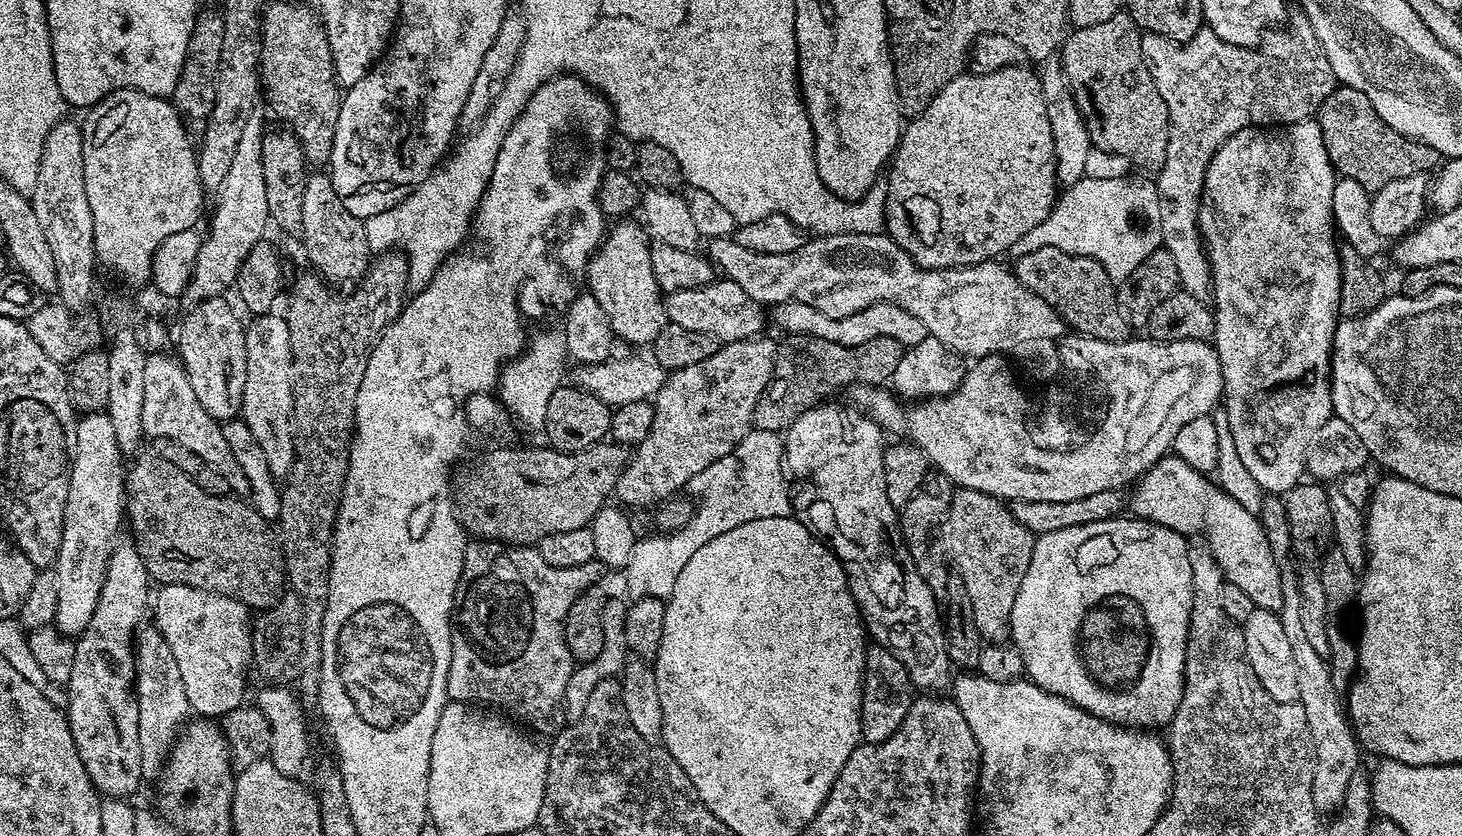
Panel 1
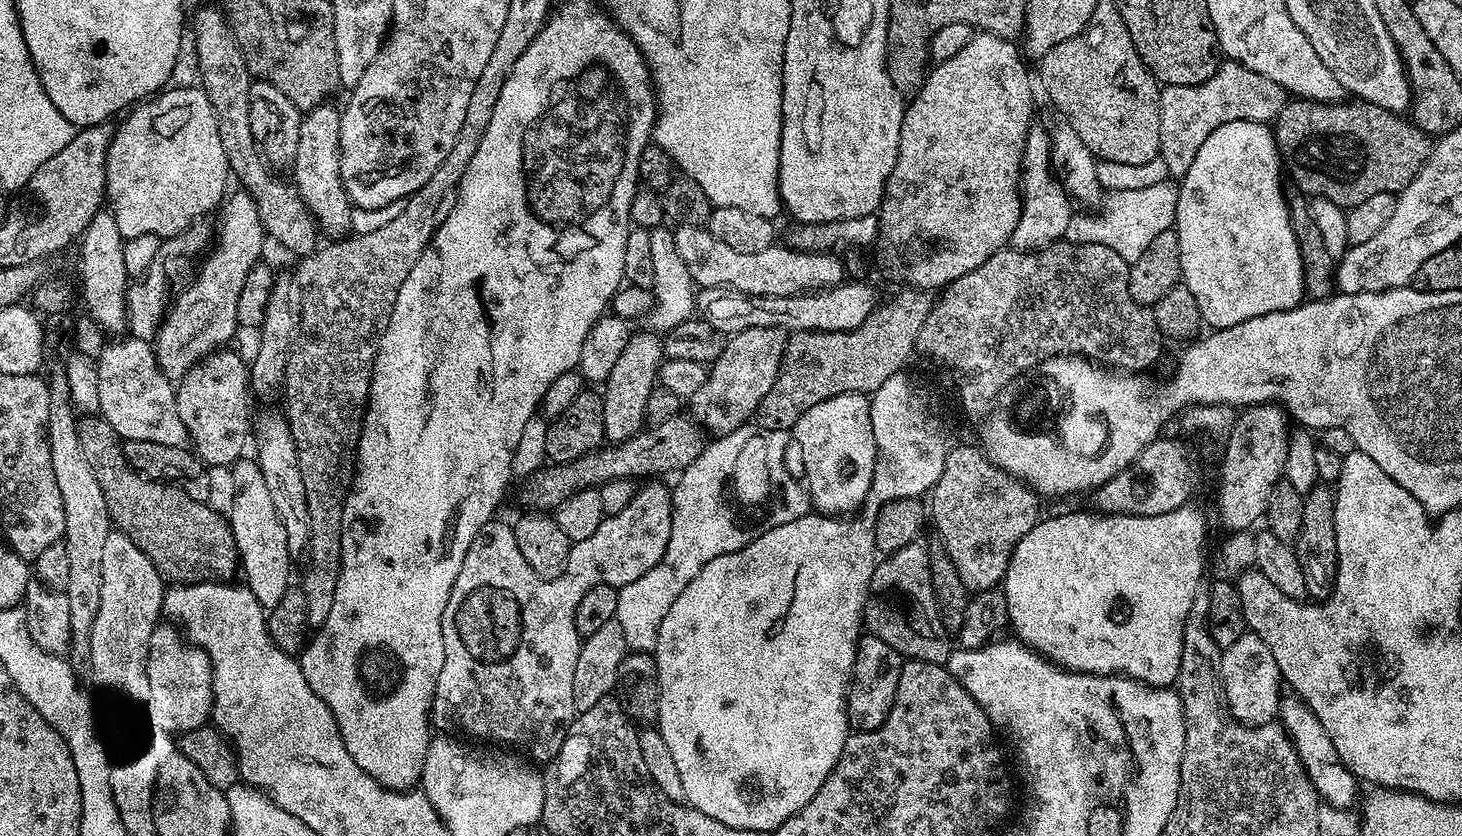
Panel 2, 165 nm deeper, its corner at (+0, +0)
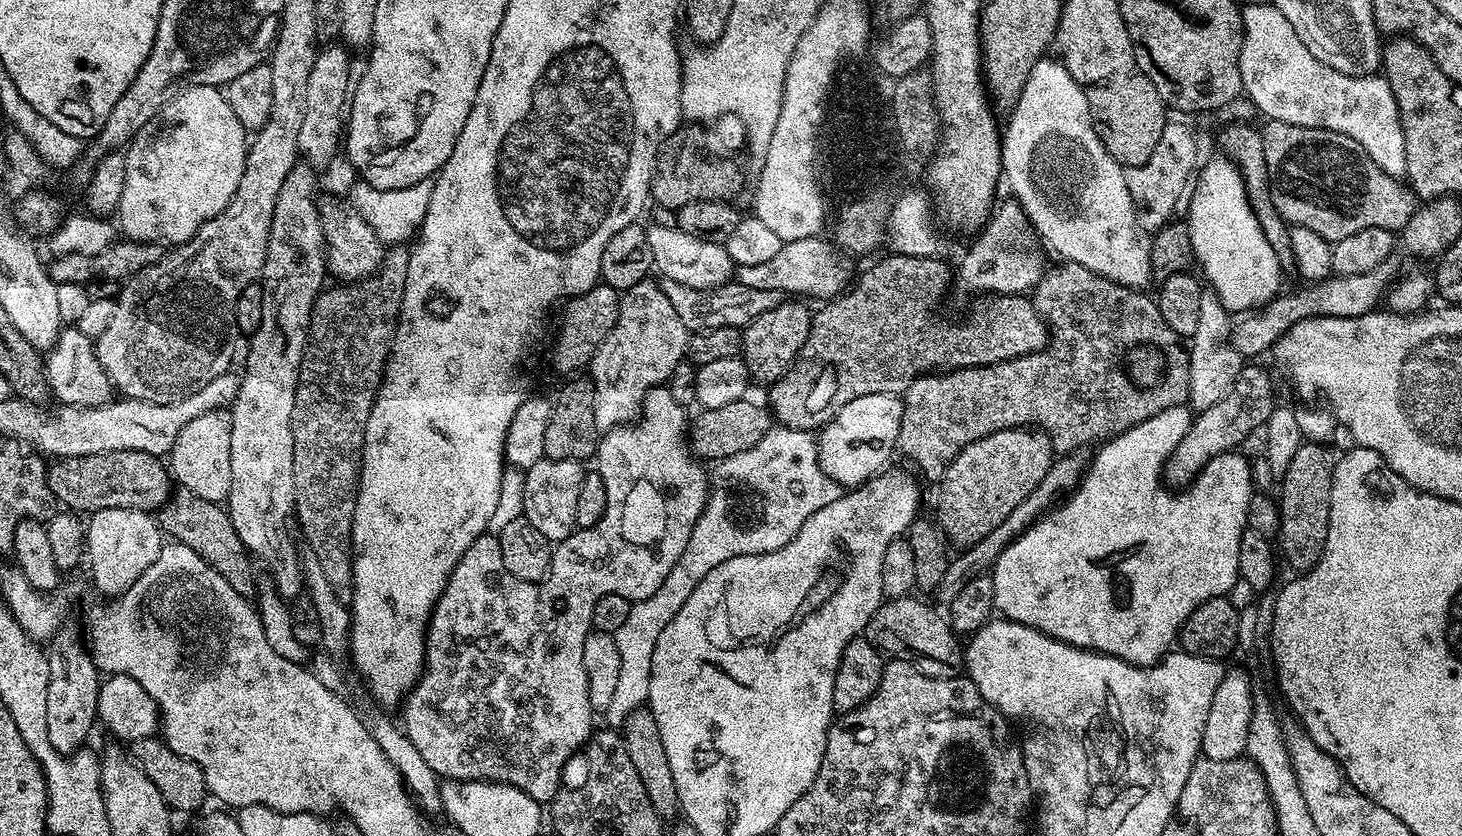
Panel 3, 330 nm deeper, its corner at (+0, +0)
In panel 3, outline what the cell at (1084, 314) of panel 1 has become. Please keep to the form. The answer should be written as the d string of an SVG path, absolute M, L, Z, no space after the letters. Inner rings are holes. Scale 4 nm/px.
M1060 262L1057 263L1057 265L1057 268L1049 267L1047 271L1045 271L1039 282L1036 283L1034 289L1034 303L1038 314L1044 319L1044 323L1048 325L1048 334L1050 337L1047 345L1041 352L1030 352L1025 356L1019 356L1013 360L1003 360L997 364L986 364L984 366L978 366L977 368L953 368L951 370L941 371L939 374L917 376L916 380L910 382L908 389L902 393L904 413L902 414L902 422L898 430L896 447L899 455L904 455L905 458L917 468L915 471L919 473L921 477L924 475L926 479L932 480L932 482L939 481L940 477L943 476L946 469L948 469L948 463L951 462L962 449L966 446L970 446L970 442L978 442L978 438L984 438L986 434L992 434L998 430L1035 426L1039 431L1048 435L1053 449L1055 449L1057 453L1072 454L1077 450L1082 450L1078 448L1082 448L1094 440L1096 440L1095 442L1100 442L1118 431L1132 428L1138 422L1142 422L1146 418L1150 418L1170 406L1178 406L1179 404L1187 405L1189 403L1189 353L1182 343L1182 337L1174 330L1170 330L1170 326L1166 326L1166 318L1162 318L1155 299L1153 299L1151 295L1147 296L1149 294L1147 291L1122 286L1110 278L1099 276L1094 270L1088 270L1086 266L1067 262Z

